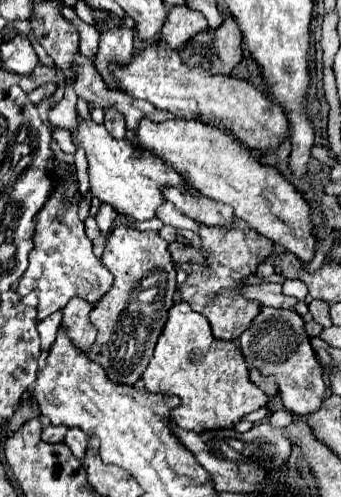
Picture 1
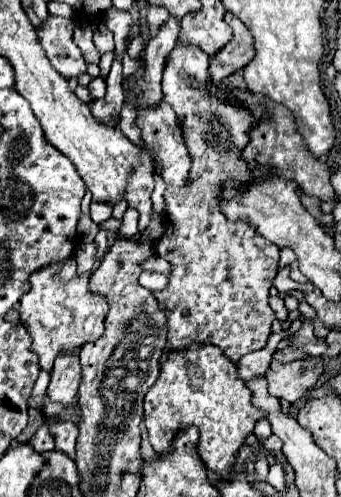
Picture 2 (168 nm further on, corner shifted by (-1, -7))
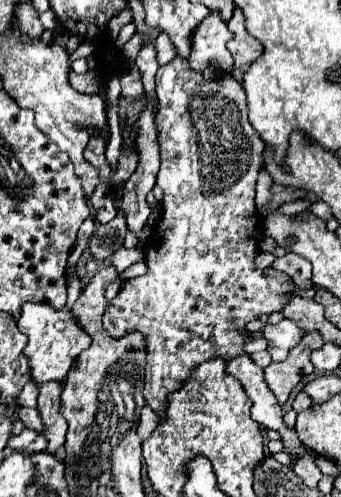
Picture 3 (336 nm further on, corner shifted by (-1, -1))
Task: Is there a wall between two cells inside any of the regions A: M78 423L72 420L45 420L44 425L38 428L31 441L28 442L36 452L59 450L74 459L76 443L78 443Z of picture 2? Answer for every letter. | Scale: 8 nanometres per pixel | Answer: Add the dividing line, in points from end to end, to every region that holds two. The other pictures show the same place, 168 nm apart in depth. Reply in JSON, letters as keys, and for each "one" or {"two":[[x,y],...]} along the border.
{"A":{"two":[[45,421],[53,434],[56,449]]}}

